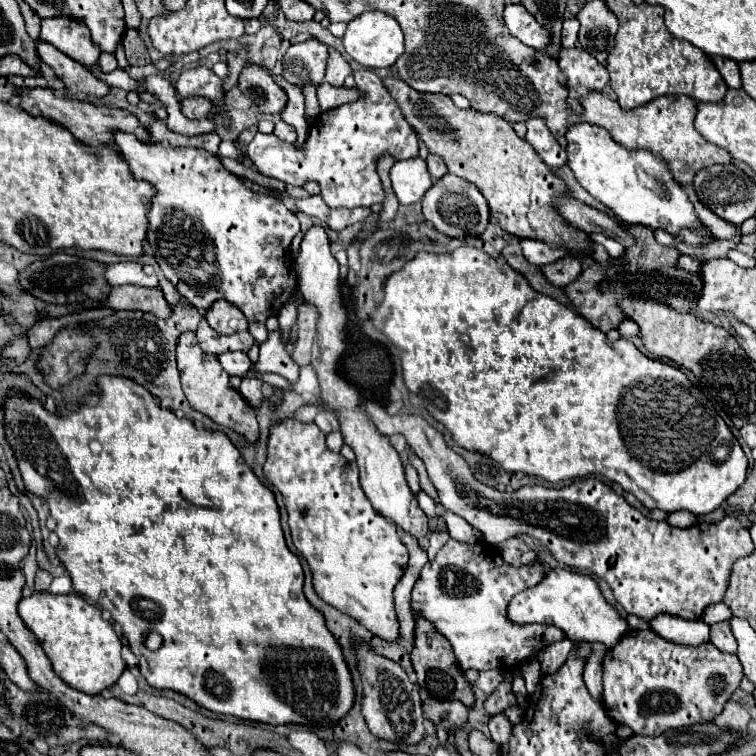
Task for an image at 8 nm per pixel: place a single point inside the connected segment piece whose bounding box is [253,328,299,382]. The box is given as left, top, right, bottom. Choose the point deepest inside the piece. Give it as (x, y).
(272, 358)

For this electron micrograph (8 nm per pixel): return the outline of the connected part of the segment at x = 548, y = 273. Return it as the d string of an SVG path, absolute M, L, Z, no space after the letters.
M565 256L553 264L547 264L547 266L541 266L541 272L545 274L545 278L559 286L559 288L565 288L567 284L571 284L579 274L581 274L581 264L579 264L579 258L575 256Z

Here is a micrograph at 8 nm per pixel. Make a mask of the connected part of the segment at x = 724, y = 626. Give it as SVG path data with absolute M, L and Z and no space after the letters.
M717 622L711 626L711 638L709 638L721 652L735 654L737 640L733 640L733 632L729 628L729 622Z

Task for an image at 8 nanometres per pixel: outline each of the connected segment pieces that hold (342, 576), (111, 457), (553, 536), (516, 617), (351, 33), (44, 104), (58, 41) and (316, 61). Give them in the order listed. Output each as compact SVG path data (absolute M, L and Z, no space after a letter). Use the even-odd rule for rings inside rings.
M291 416L273 422L269 428L263 474L267 482L283 494L283 502L289 512L293 544L311 568L313 588L319 598L361 622L369 632L385 640L397 640L399 622L393 608L393 588L403 576L403 566L409 560L409 552L397 536L397 526L381 518L369 504L369 498L359 484L357 464L349 464L341 454L331 452L325 444L325 434L313 422L301 424L295 416Z
M103 374L103 376L97 376L97 392L95 392L95 396L99 398L99 402L97 402L95 406L91 406L89 402L81 402L77 408L67 410L67 414L63 414L61 410L51 412L51 410L47 410L37 398L29 396L29 394L25 394L25 392L17 392L17 390L9 392L9 394L5 396L5 400L3 400L3 422L5 422L5 424L3 424L3 430L5 430L5 438L7 438L7 442L9 442L9 446L11 446L13 454L15 454L15 460L17 460L17 466L19 466L19 472L21 472L21 478L23 478L23 484L25 484L27 492L31 492L31 494L35 494L35 496L41 496L41 498L47 502L53 520L57 522L57 526L55 526L55 534L59 536L57 556L59 556L61 564L65 566L65 570L67 570L69 576L71 576L73 590L75 590L77 594L89 598L93 604L97 604L97 606L101 606L101 608L105 608L105 610L109 610L109 612L113 614L113 620L121 624L123 634L125 634L125 638L129 640L131 652L133 652L133 654L137 656L137 660L139 660L139 672L143 674L143 678L145 678L145 680L149 682L149 686L153 686L153 688L159 688L159 690L161 690L161 688L169 688L169 690L175 690L175 692L183 692L185 696L189 696L189 698L195 700L197 704L205 706L207 710L213 710L213 712L219 712L219 714L231 714L231 716L237 716L237 718L243 718L243 720L257 720L257 722L269 722L269 724L289 724L289 722L295 722L295 724L309 724L309 726L317 726L317 728L327 726L327 724L335 724L337 720L341 720L341 718L351 710L351 706L353 706L353 696L355 696L355 692L353 692L351 676L349 676L349 670L347 670L347 664L345 664L345 660L343 660L343 654L341 654L339 644L335 642L333 634L331 634L331 632L327 630L327 626L325 626L323 614L317 612L317 610L305 600L305 594L303 594L303 568L301 568L299 558L297 558L295 554L291 554L291 550L289 550L287 544L285 544L283 530L281 530L281 522L279 522L279 518L281 518L281 516L279 516L279 506L277 506L277 502L275 502L273 492L259 482L259 478L251 472L251 468L249 468L245 462L239 462L239 460L241 460L239 450L231 444L231 440L229 440L223 432L199 430L191 420L187 420L187 418L177 418L175 412L165 410L163 406L159 406L159 402L157 402L153 396L149 396L149 390L141 388L141 384L133 384L133 380L125 380L125 376L105 376L105 374ZM149 632L157 632L157 634L163 636L163 646L161 646L159 650L155 650L155 652L151 652L151 650L145 648L145 636L147 636Z
M367 402L365 412L377 424L377 432L385 436L403 434L407 438L407 444L425 462L439 502L481 530L487 544L495 546L515 534L533 536L549 548L557 562L575 570L587 570L607 582L623 610L643 620L663 612L687 620L701 618L709 604L723 600L733 562L755 550L749 532L731 516L713 524L699 522L689 528L673 528L667 522L645 518L623 496L615 494L611 486L593 476L565 488L523 486L511 494L499 492L477 482L467 462L421 416L403 412L389 416L375 402Z
M567 568L549 570L539 584L519 592L509 604L509 618L519 624L557 626L573 642L603 642L609 648L629 630L617 610L605 602L595 580Z
M365 12L347 24L343 46L345 52L365 68L389 68L403 54L403 32L393 16L385 12Z
M17 88L17 96L19 96L19 106L25 112L29 112L33 116L45 116L45 118L69 128L73 132L73 136L77 136L85 144L109 144L109 146L117 148L113 144L113 132L115 130L131 132L143 142L151 140L149 132L141 126L141 122L131 112L115 108L115 106L97 106L97 104L91 104L91 102L69 100L69 98L57 96L53 88Z
M51 16L41 20L41 40L53 44L73 60L89 66L95 64L101 56L101 48L93 44L89 36L89 28L81 24L77 18L69 16Z
M319 40L291 44L283 56L283 76L289 84L321 84L327 64L327 46Z

